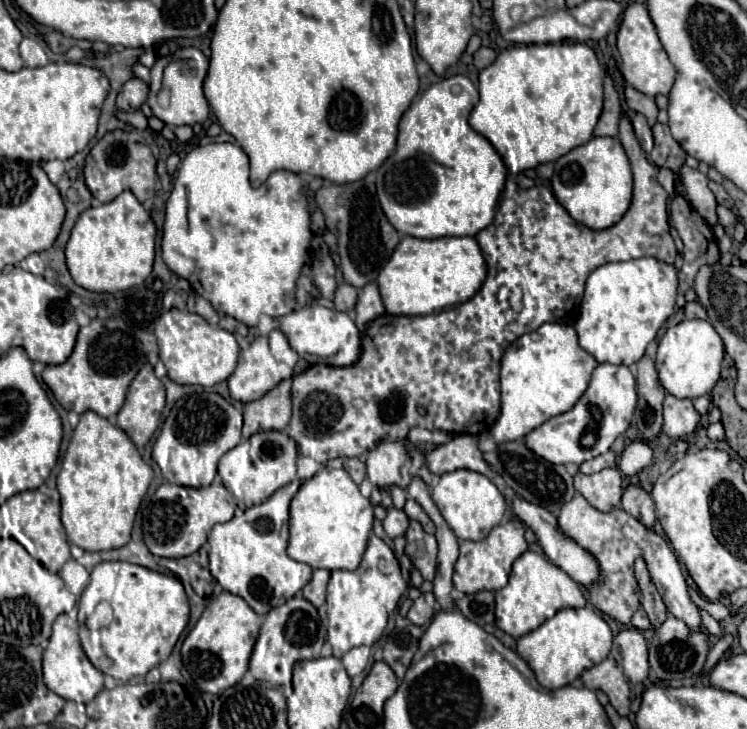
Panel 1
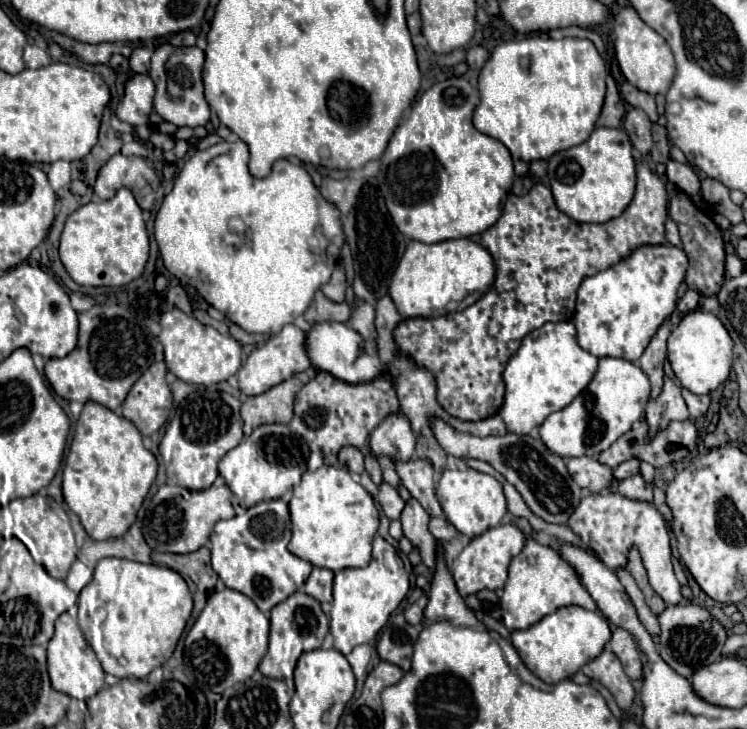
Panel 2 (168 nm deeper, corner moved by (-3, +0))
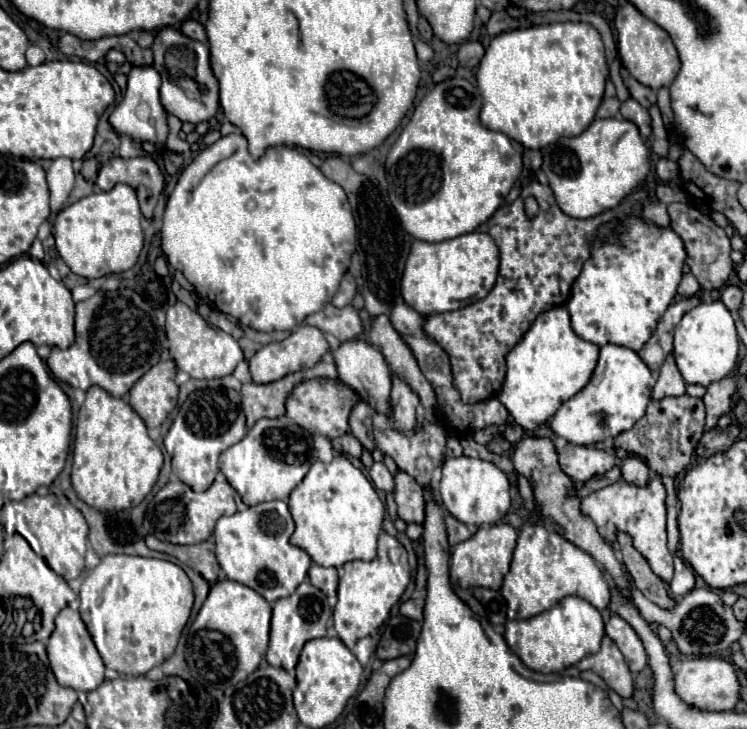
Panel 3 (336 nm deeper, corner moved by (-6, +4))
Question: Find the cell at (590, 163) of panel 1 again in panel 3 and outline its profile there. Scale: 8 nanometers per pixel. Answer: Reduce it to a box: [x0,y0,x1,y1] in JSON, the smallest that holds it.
[542,118,650,218]

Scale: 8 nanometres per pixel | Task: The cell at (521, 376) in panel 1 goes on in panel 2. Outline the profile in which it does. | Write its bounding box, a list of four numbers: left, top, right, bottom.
[499,322,597,434]

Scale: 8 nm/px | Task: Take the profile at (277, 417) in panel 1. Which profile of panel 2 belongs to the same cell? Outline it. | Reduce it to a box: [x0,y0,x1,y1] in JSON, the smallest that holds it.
[241,366,317,436]

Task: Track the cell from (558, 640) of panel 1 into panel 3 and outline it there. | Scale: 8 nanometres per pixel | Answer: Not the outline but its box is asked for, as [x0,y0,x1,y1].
[504,596,604,674]

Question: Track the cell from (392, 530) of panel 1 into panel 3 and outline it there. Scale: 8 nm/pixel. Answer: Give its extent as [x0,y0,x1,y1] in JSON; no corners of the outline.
[370,462,394,492]

